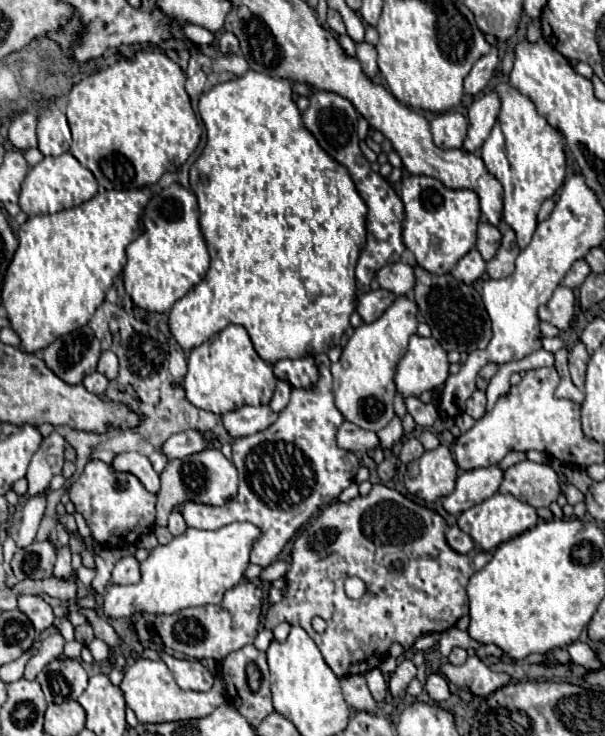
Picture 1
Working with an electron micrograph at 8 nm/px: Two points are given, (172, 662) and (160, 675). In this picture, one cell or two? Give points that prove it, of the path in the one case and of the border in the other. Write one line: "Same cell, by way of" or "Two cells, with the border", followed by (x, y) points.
Two cells, with the border (162, 659), (172, 672), (176, 683), (185, 690), (210, 691), (215, 682), (216, 674)

